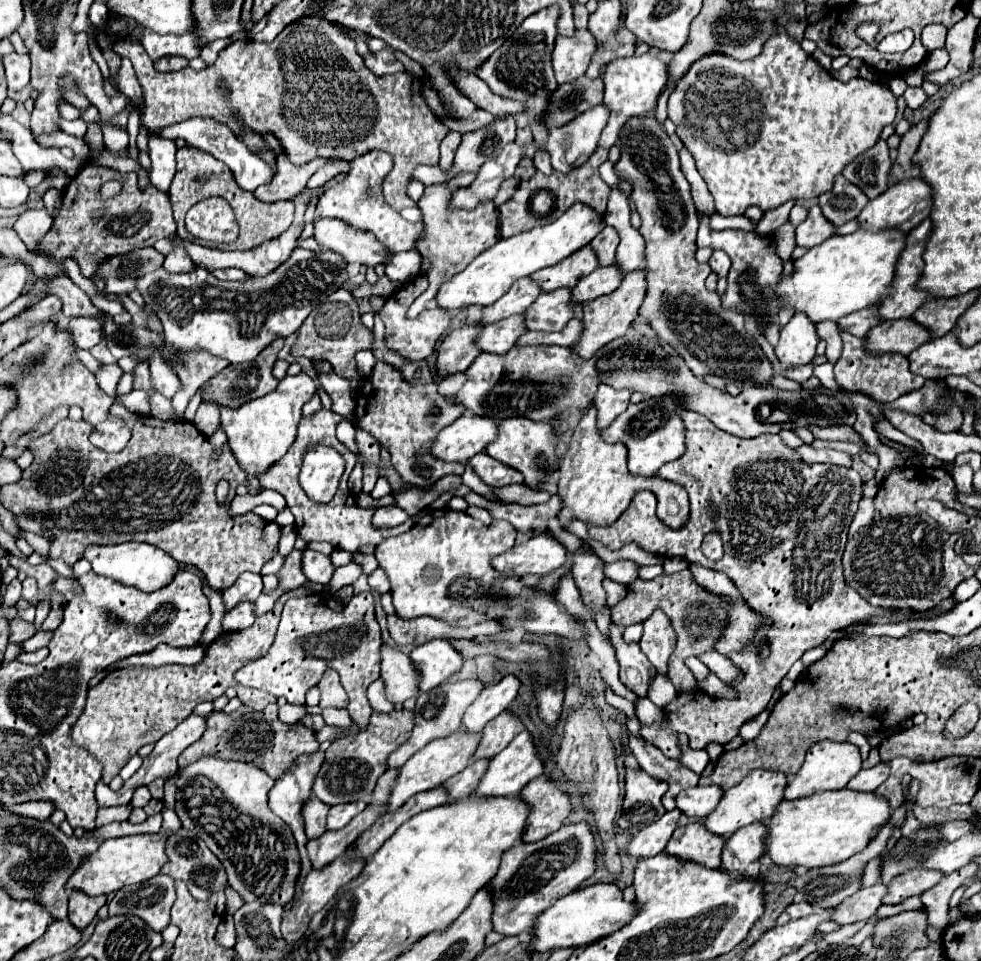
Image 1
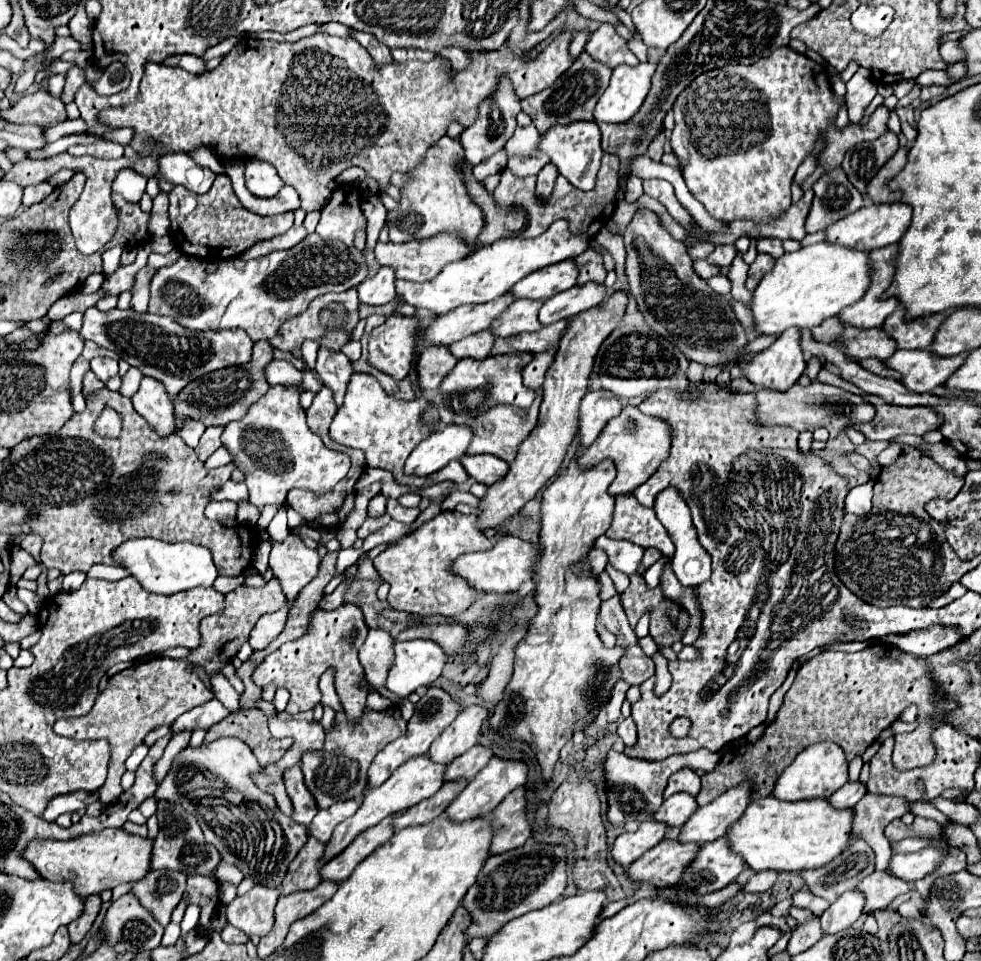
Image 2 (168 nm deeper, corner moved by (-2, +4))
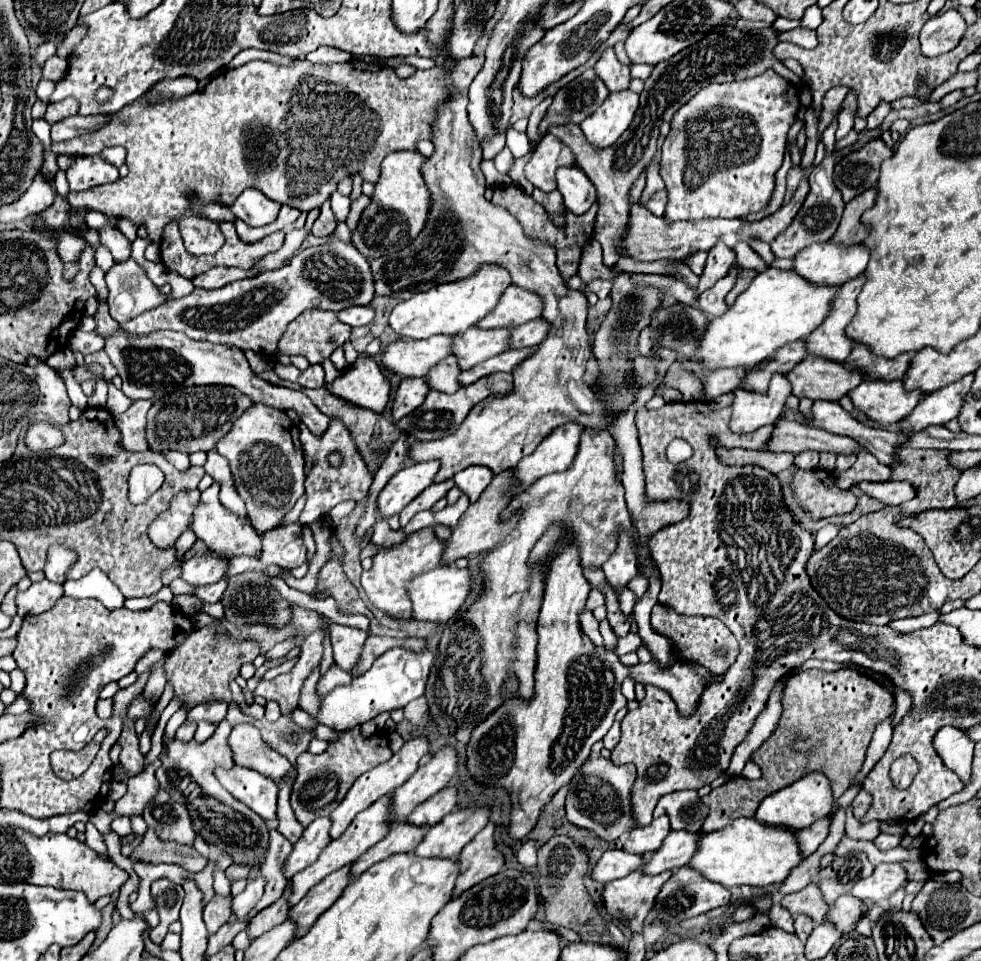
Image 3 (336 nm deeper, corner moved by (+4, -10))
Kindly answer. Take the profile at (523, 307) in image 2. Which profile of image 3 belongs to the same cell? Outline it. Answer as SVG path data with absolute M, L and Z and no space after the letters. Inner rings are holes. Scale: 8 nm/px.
M468 328L464 334L458 334L454 338L454 346L452 346L452 354L458 356L458 364L462 364L462 370L470 370L472 366L510 350L510 328L492 328L492 330L482 330L482 328Z

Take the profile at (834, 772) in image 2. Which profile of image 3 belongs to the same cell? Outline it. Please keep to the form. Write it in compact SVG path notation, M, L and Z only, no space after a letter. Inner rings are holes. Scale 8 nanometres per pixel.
M808 772L794 784L766 796L760 802L760 808L756 810L756 820L764 824L778 824L792 830L802 830L810 826L814 820L818 820L820 816L826 816L832 808L832 802L834 802L834 796L832 796L832 784L828 776L824 772Z

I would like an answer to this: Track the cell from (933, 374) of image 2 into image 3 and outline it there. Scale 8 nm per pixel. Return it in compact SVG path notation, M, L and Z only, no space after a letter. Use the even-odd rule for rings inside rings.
M866 378L858 388L854 388L854 392L850 392L850 398L856 408L868 414L870 420L890 426L904 420L924 394L920 390L906 390L902 380Z

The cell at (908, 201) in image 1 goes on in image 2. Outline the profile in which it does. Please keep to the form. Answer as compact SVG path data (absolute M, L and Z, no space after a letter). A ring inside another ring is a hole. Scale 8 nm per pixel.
M870 202L864 208L860 208L858 212L848 214L846 218L826 228L826 242L836 242L838 246L848 246L852 250L872 252L876 248L898 242L904 230L908 230L910 218L912 218L912 208L908 208L902 202L894 202L894 204L872 204Z

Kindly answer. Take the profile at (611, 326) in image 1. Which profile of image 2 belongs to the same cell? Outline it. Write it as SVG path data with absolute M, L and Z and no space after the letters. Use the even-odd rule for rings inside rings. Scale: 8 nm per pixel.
M614 292L604 308L594 306L592 310L584 310L582 314L570 320L572 324L560 340L560 350L556 354L556 360L552 368L546 372L544 400L540 406L538 424L532 430L532 434L528 434L528 438L520 444L520 450L514 462L510 464L508 474L500 482L494 482L492 486L488 486L484 498L480 500L480 506L476 512L480 530L502 526L504 520L518 514L522 506L528 500L532 500L552 476L556 476L566 456L566 450L572 444L578 430L578 406L584 394L588 392L588 380L590 380L594 356L600 344L622 322L626 312L626 302L628 302L628 296L624 292Z

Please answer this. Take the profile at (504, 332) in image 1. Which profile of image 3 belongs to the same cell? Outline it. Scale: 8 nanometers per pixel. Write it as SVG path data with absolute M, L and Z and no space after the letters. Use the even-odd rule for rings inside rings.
M448 356L446 360L440 360L428 374L426 382L430 388L440 390L440 392L456 392L460 388L458 376L460 376L460 366L456 356Z

